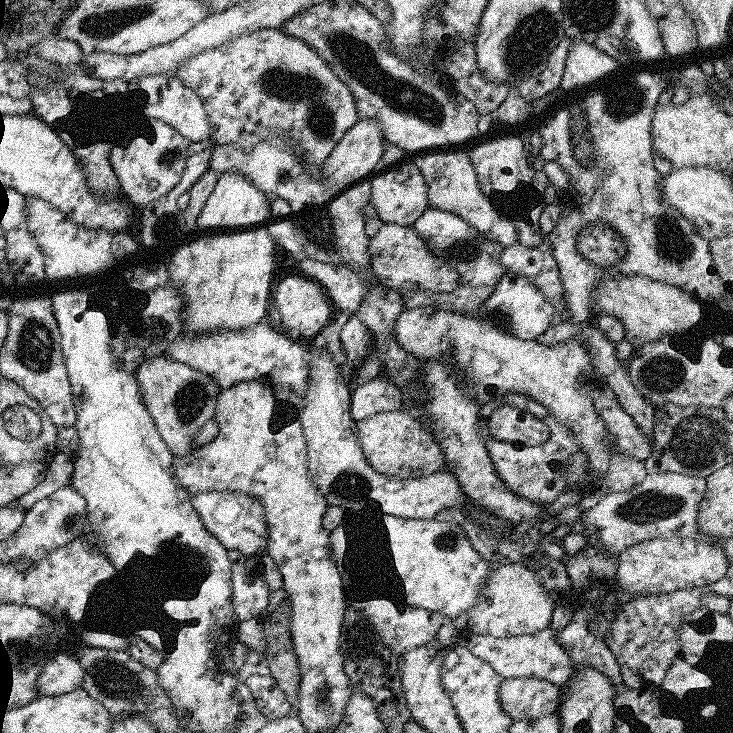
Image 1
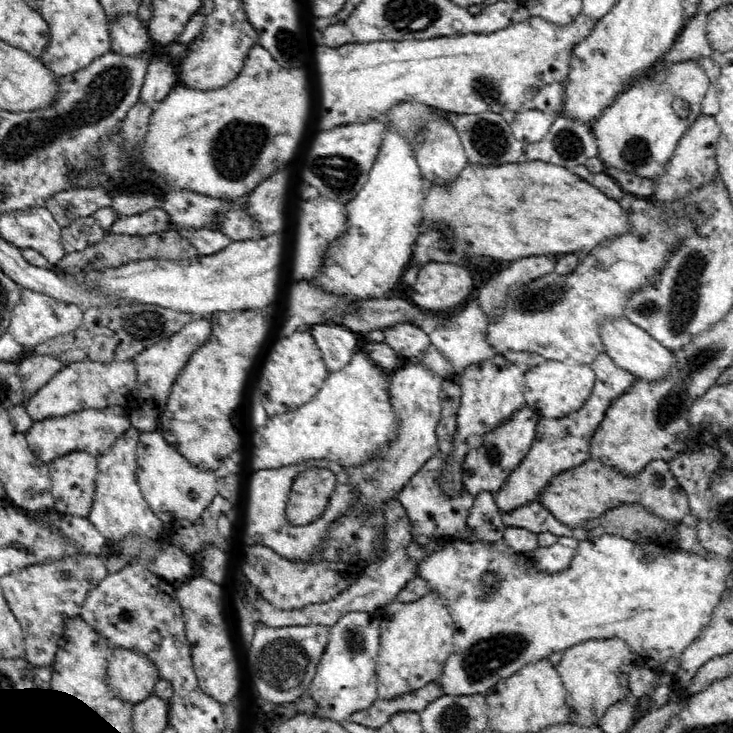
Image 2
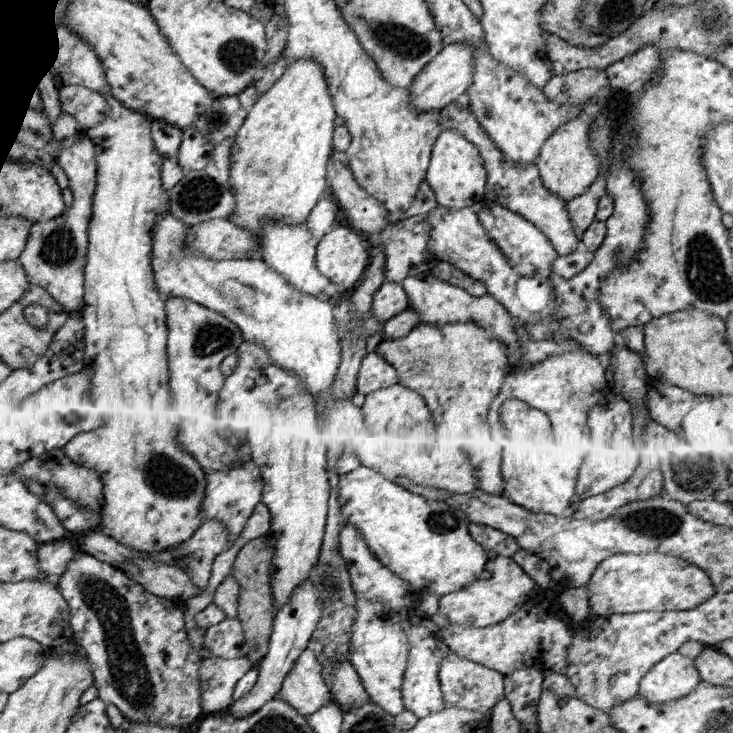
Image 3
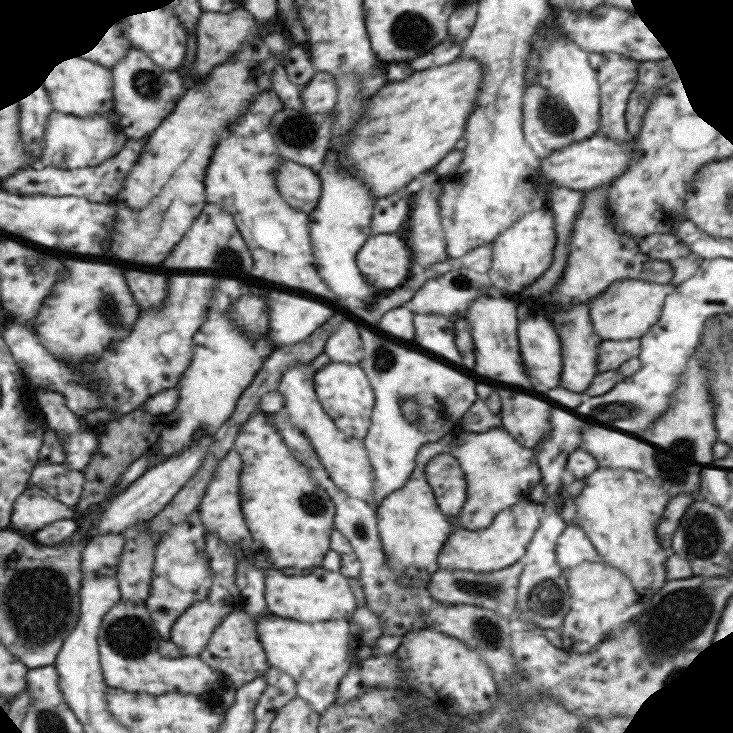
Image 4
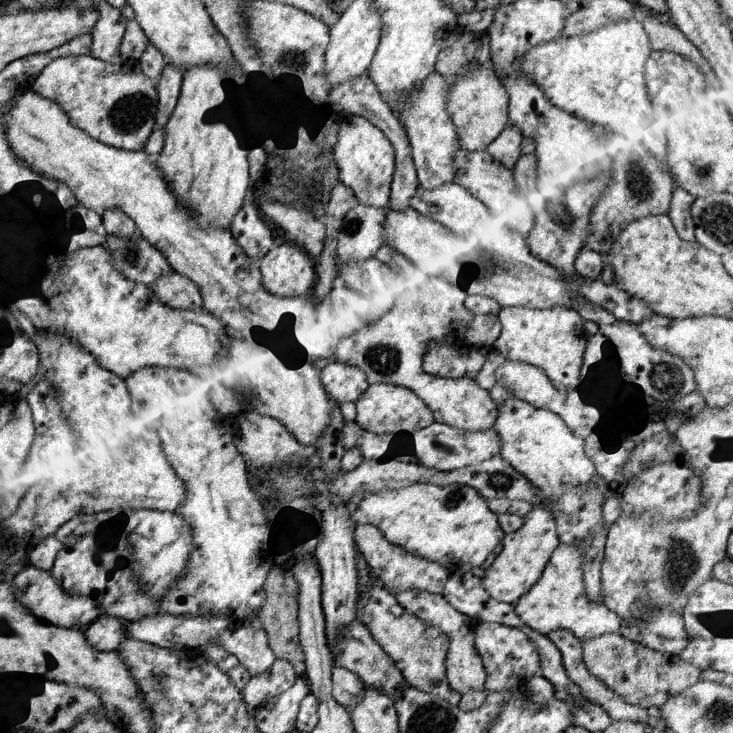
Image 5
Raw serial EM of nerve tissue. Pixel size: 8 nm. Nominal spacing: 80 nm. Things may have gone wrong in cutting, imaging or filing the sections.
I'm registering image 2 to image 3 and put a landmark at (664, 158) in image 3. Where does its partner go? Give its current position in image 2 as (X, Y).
(607, 593)

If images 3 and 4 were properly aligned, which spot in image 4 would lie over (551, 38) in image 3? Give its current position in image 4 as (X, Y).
(675, 196)

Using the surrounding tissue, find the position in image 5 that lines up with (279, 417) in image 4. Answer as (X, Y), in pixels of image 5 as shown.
(361, 473)

